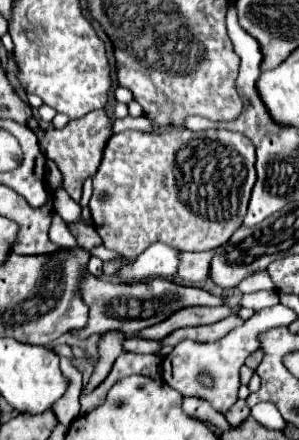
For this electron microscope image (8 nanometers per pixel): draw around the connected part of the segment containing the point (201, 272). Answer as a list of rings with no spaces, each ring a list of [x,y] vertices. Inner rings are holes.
[[[215,250],[209,252],[183,252],[181,254],[181,270],[177,272],[177,276],[181,276],[187,282],[201,282],[209,278],[209,266],[211,260],[215,256]]]

